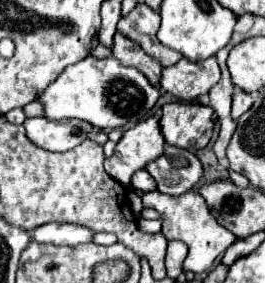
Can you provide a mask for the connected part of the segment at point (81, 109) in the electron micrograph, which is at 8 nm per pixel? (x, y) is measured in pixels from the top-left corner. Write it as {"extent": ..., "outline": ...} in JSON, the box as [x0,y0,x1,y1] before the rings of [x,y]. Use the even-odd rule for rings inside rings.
{"extent":[37,57,161,129],"outline":[[[85,57],[83,61],[69,65],[55,83],[51,83],[37,101],[43,103],[45,107],[45,117],[51,121],[59,119],[81,119],[87,121],[89,125],[97,129],[115,129],[123,127],[127,123],[137,123],[141,121],[141,111],[143,119],[151,111],[151,107],[157,103],[161,97],[159,89],[153,87],[139,69],[123,67],[115,57],[107,59],[95,59],[95,57]]]}

